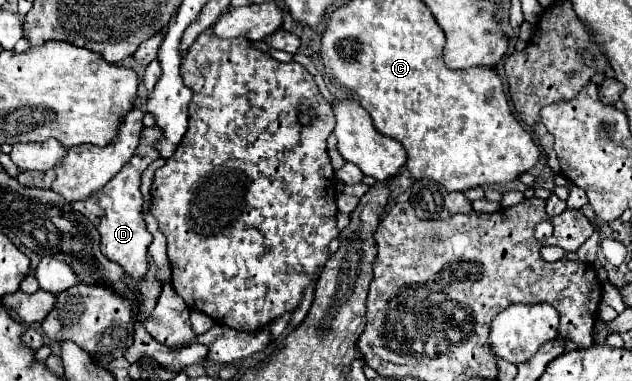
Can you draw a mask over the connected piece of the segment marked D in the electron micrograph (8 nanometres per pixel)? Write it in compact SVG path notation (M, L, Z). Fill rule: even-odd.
M151 126L151 128L143 128L141 130L141 142L133 154L133 158L121 168L121 172L111 178L101 190L97 190L95 194L91 194L87 200L83 202L73 202L71 206L81 212L83 216L87 216L93 226L99 230L101 234L101 252L121 264L125 268L125 272L129 272L135 280L143 278L145 272L147 272L147 248L153 240L153 236L149 234L147 226L145 226L145 220L143 220L143 214L141 214L141 208L143 208L143 196L141 196L141 174L145 172L145 168L159 158L159 152L157 152L157 144L161 142L163 138L163 132L161 128L157 126Z

